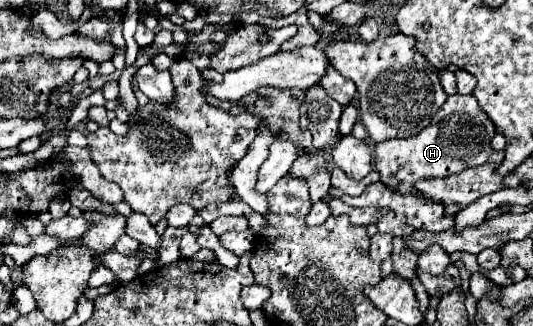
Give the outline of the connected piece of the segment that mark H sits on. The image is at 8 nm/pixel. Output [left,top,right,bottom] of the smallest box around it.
[374,94,496,194]

